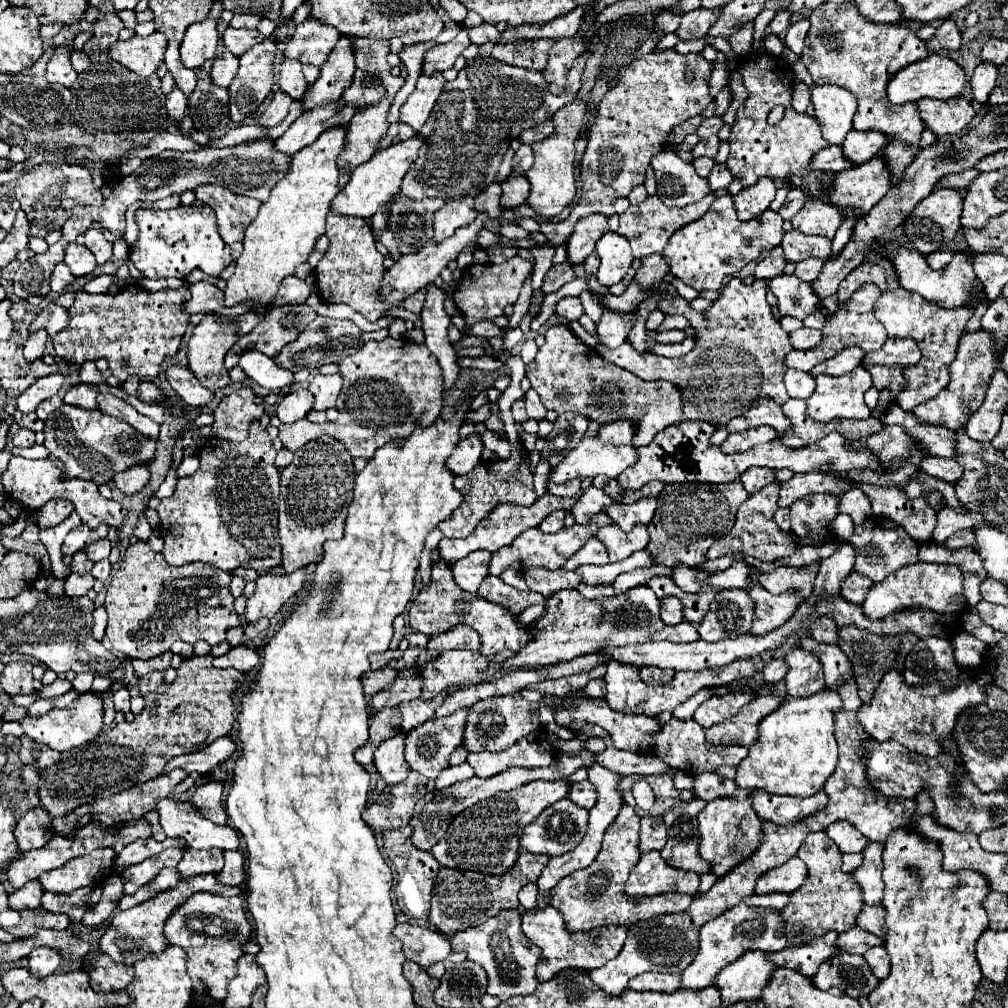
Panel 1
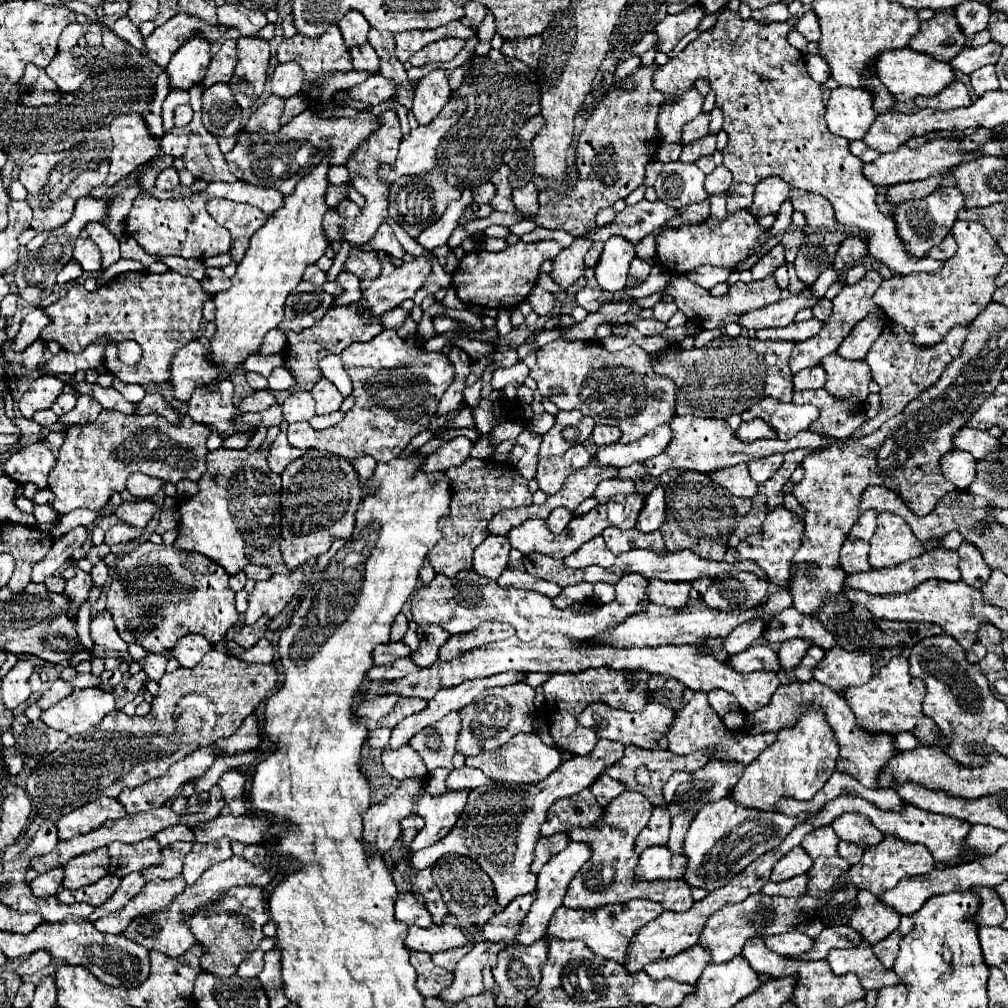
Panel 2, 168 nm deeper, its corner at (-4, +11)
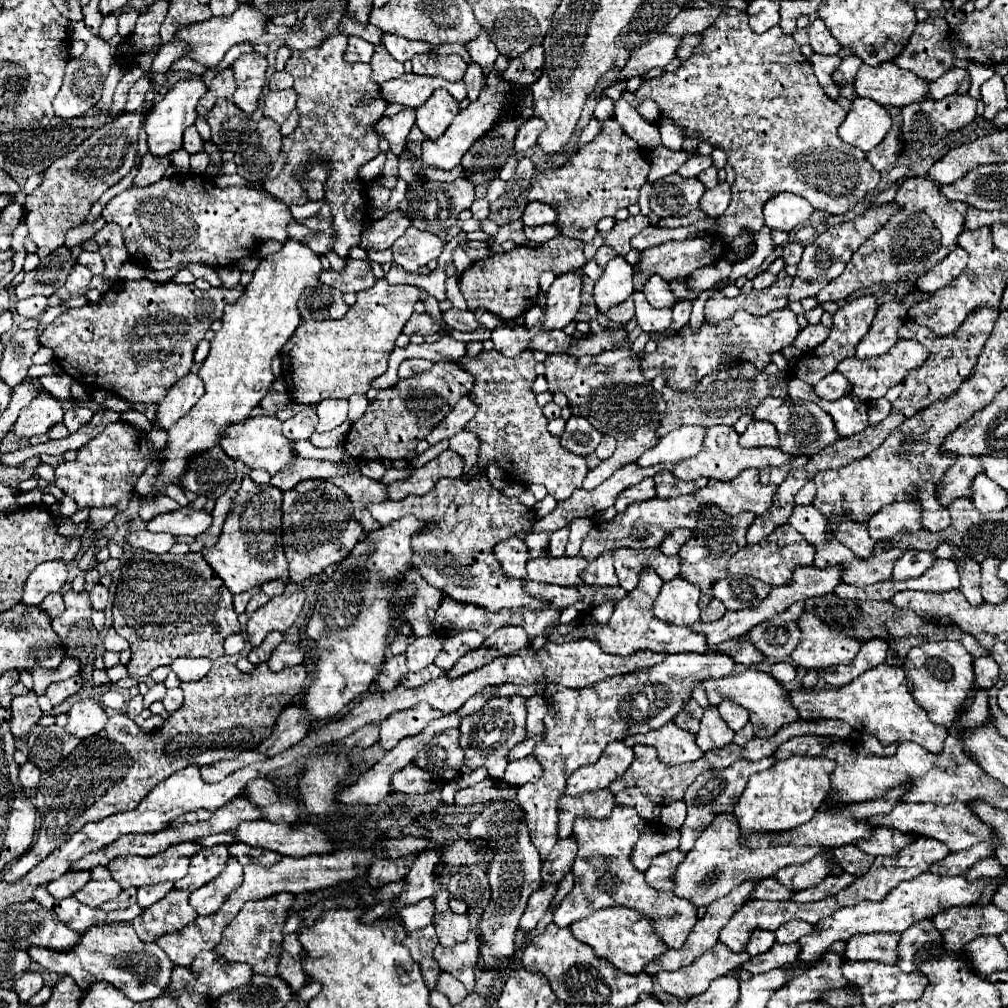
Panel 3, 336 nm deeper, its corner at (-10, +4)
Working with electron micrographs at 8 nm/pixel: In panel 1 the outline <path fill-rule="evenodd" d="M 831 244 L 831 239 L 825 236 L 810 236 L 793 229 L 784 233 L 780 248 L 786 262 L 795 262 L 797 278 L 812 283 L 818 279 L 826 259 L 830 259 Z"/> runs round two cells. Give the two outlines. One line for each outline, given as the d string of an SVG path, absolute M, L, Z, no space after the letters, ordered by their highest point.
M797 230L784 233L780 248L783 249L786 262L798 264L811 257L830 259L831 239L825 236L810 236Z
M811 257L796 264L797 267L794 270L794 273L799 280L812 283L815 282L815 279L818 279L824 263L826 263L826 259Z

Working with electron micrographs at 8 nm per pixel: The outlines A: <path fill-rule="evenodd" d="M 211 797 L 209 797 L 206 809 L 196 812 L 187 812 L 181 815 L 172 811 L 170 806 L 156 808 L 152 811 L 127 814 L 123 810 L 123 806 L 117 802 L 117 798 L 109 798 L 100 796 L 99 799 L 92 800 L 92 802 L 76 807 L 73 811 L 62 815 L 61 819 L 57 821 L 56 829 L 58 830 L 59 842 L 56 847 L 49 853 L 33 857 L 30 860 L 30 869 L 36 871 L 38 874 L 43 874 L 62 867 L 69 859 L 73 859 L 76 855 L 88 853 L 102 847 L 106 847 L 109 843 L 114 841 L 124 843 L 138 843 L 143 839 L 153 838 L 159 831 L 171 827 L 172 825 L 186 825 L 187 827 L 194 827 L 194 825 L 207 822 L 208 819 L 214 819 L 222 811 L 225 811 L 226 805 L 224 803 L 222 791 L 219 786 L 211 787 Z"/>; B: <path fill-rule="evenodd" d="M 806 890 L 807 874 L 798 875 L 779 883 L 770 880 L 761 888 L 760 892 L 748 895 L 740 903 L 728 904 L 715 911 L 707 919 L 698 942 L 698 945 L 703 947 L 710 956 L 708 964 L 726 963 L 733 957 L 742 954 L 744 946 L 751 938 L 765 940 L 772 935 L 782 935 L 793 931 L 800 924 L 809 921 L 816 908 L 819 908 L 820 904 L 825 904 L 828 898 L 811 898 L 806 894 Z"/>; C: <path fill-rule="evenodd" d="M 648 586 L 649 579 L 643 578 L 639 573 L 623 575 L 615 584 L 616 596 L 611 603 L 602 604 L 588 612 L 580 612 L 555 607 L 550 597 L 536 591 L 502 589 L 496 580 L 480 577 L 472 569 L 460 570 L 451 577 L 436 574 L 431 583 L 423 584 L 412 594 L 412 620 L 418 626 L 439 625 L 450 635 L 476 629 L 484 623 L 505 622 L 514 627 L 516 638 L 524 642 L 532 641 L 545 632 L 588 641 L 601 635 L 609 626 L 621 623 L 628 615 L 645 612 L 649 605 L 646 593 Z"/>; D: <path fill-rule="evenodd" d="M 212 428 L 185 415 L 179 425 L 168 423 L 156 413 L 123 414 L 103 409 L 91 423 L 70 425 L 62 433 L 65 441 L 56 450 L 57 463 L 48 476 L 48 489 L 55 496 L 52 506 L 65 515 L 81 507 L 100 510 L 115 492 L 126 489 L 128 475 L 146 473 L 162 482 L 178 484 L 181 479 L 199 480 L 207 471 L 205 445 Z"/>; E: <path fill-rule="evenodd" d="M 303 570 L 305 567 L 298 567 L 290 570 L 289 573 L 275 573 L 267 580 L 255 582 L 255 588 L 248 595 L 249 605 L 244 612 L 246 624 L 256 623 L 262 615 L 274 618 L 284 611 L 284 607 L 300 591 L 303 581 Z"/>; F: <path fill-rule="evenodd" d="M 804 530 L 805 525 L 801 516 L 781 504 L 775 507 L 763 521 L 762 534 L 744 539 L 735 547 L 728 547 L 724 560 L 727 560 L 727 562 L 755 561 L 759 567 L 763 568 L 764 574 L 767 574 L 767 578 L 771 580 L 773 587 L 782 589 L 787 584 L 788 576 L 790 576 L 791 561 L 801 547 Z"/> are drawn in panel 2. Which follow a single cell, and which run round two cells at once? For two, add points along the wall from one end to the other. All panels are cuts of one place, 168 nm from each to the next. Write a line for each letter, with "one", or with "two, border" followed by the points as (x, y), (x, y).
A: two, border (128, 814), (117, 818), (109, 818), (86, 832), (77, 834), (70, 839), (60, 840)
B: two, border (759, 892), (783, 896), (805, 894)
C: one
D: one
E: one
F: one

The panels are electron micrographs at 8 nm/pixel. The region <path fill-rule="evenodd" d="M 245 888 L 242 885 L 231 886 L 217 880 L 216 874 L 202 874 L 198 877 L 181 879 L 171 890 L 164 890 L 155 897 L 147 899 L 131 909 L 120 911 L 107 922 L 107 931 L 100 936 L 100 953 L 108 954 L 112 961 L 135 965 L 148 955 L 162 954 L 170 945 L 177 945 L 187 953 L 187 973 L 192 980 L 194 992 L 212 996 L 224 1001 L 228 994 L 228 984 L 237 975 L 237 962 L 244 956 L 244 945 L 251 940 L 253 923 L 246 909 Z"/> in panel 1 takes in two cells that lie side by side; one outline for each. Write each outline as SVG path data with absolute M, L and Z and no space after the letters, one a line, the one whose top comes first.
M202 874L198 877L181 879L179 884L171 890L164 890L155 897L147 899L131 909L120 911L107 922L107 931L100 936L98 947L100 953L108 954L112 961L127 965L135 965L140 959L148 955L162 954L170 946L164 934L164 926L167 919L182 906L187 899L195 893L208 892L219 896L240 896L245 894L245 888L242 885L231 886L222 884L217 880L216 874Z
M201 892L192 894L167 919L164 934L170 945L177 945L187 953L187 973L194 992L224 1001L228 984L237 975L237 962L244 956L244 945L251 940L253 923L246 909L246 896L219 896Z

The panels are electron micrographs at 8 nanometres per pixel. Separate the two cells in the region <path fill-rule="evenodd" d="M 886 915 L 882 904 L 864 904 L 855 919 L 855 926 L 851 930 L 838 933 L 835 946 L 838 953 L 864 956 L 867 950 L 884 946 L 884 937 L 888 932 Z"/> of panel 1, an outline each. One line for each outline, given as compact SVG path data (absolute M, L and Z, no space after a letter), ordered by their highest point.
M864 904L856 916L855 926L859 926L859 928L869 931L870 934L884 939L888 932L886 927L886 915L887 912L882 904Z
M852 926L851 930L838 933L835 946L838 947L838 953L849 953L849 955L864 956L867 950L884 946L884 939L881 939L869 931L859 928L859 926Z

